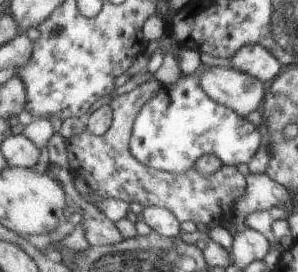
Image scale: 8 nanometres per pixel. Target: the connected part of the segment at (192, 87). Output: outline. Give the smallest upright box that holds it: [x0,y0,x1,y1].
[131,63,260,173]

